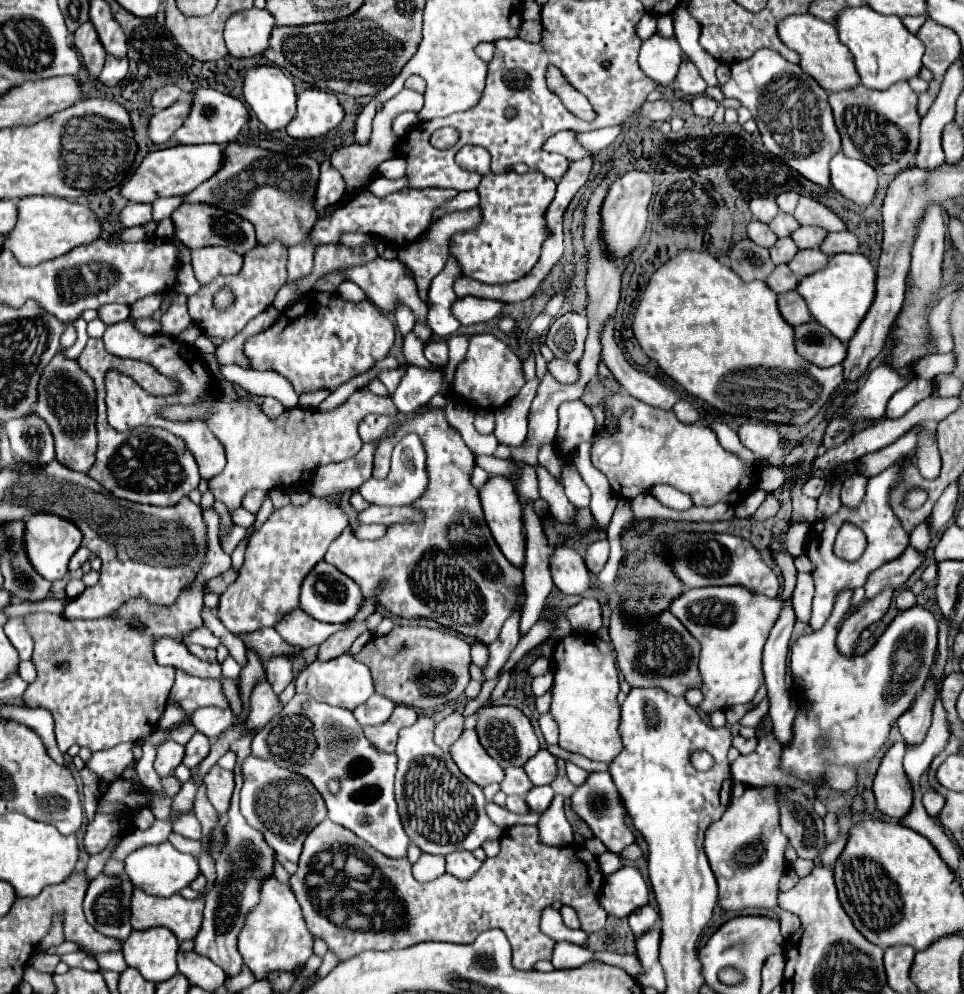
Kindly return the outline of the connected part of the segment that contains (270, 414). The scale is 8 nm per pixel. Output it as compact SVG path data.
M265 398L265 400L261 402L261 412L263 412L267 418L277 418L283 410L285 410L285 408L283 408L277 400L273 400L273 398Z

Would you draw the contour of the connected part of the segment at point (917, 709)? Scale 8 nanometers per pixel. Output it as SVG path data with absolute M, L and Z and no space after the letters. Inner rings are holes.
M931 674L925 684L925 692L921 692L921 696L917 696L913 708L909 708L909 712L903 712L899 716L897 724L899 724L901 736L907 746L921 744L921 740L925 740L925 732L929 730L931 716L933 716L933 700L937 698L937 694L939 694L937 680Z

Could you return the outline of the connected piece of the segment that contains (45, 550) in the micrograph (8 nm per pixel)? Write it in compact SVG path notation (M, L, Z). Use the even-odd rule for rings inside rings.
M33 514L25 522L27 532L25 532L25 542L27 542L27 554L35 570L47 578L47 580L61 580L69 572L69 558L77 552L81 546L81 530L65 518L59 518L55 514Z

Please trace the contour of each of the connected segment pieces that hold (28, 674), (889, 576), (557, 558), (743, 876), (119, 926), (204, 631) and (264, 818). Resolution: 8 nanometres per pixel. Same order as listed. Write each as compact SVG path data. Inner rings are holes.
M25 660L25 662L21 662L21 666L19 666L19 676L27 682L27 684L31 684L33 680L35 680L35 676L37 676L37 670L35 670L35 664L31 662L31 660Z
M909 546L901 558L883 564L877 572L869 576L865 584L865 598L869 600L877 596L877 592L883 592L887 586L893 590L901 588L923 562L925 562L925 552L919 552L917 548Z
M569 546L555 548L555 554L551 556L551 574L555 586L563 594L581 596L591 588L591 574L583 556Z
M765 786L765 788L747 788L745 794L741 798L733 798L729 802L729 808L725 810L725 814L721 816L721 820L713 822L707 830L705 830L705 854L709 858L711 870L715 874L715 880L719 884L719 896L717 902L723 910L743 910L745 906L759 906L759 908L767 908L779 914L781 920L781 934L785 938L789 938L791 934L795 934L799 930L799 920L795 914L789 914L785 910L781 910L777 906L777 882L781 878L781 874L787 868L785 862L785 848L787 848L787 838L781 834L779 828L779 806L775 802L775 794L777 794L779 786Z
M101 872L87 890L83 910L91 926L97 926L99 932L119 939L121 943L131 934L131 896L133 884L127 876L107 876ZM111 892L111 904L109 904Z
M201 626L201 628L195 628L193 632L189 632L185 638L185 644L201 644L201 646L209 646L209 648L217 648L219 644L221 644L221 640L217 638L217 636L213 636L213 632L209 630L209 628L205 628L205 626Z
M247 756L243 760L243 778L241 814L253 828L261 828L267 844L279 852L281 858L297 862L305 836L327 816L325 800L321 800L321 794L309 778L289 772L265 758Z

